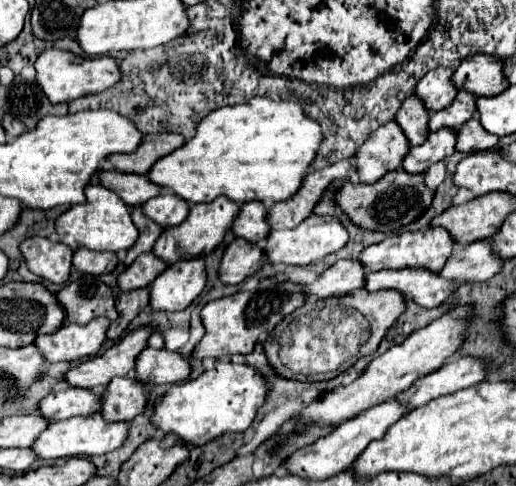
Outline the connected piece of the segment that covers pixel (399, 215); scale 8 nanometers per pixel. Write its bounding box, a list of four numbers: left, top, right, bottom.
[333,170,433,232]

